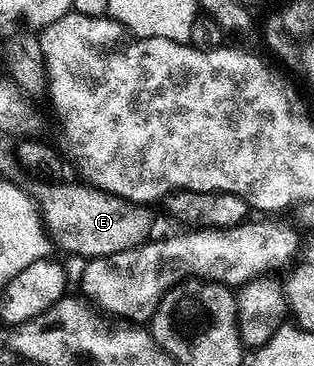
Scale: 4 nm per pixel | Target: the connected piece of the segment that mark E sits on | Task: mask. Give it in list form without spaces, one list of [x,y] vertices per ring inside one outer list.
[[[40,181],[30,189],[47,236],[57,248],[92,260],[136,248],[151,238],[152,217],[146,205],[138,205],[82,181],[60,182]]]

